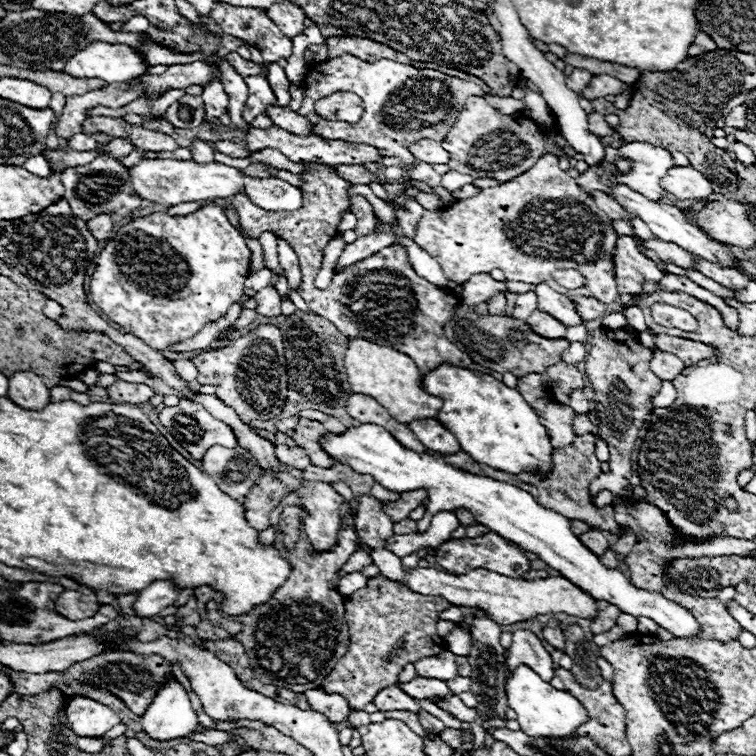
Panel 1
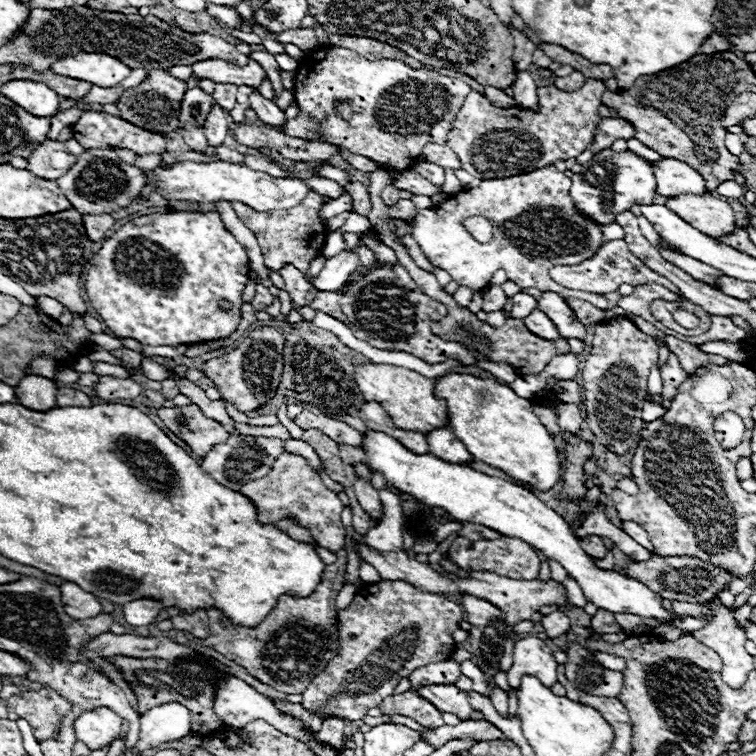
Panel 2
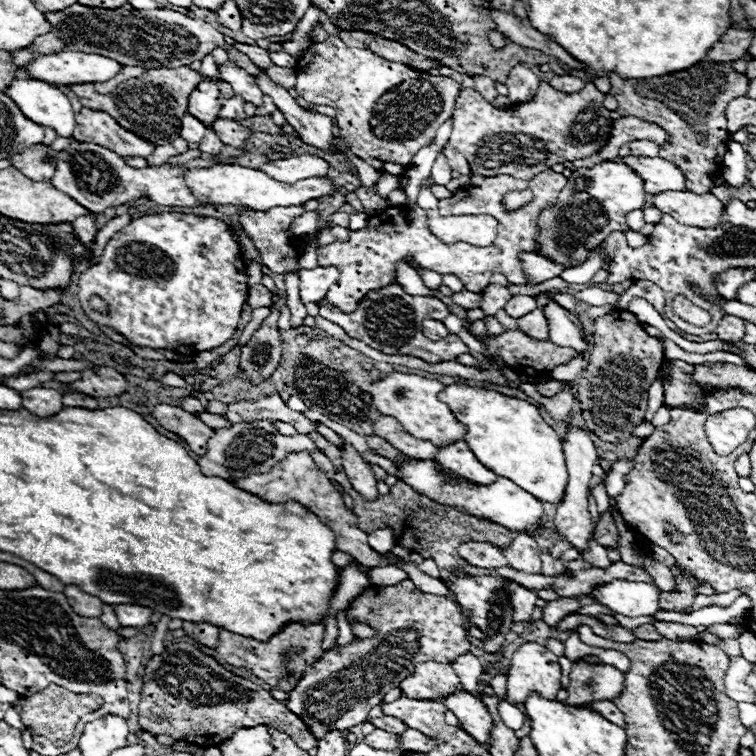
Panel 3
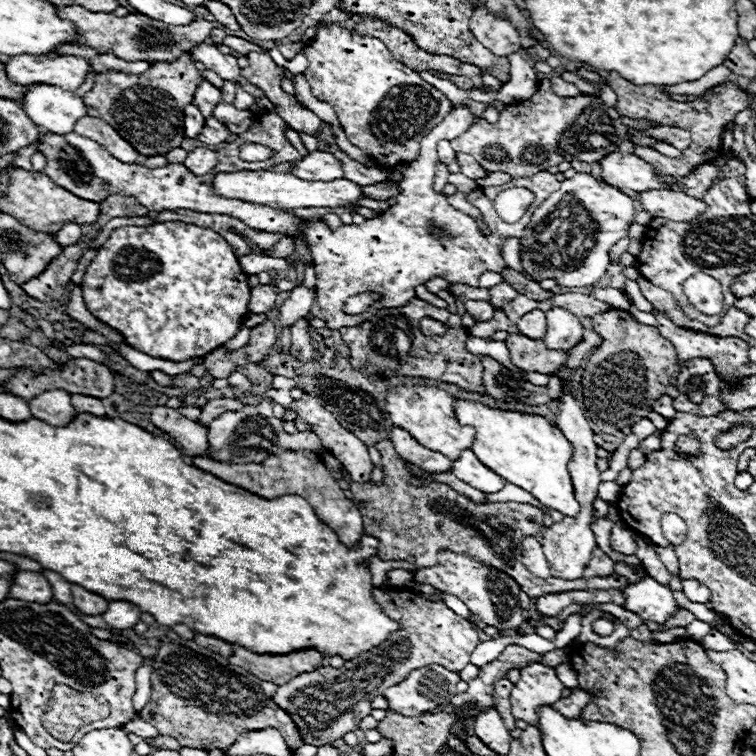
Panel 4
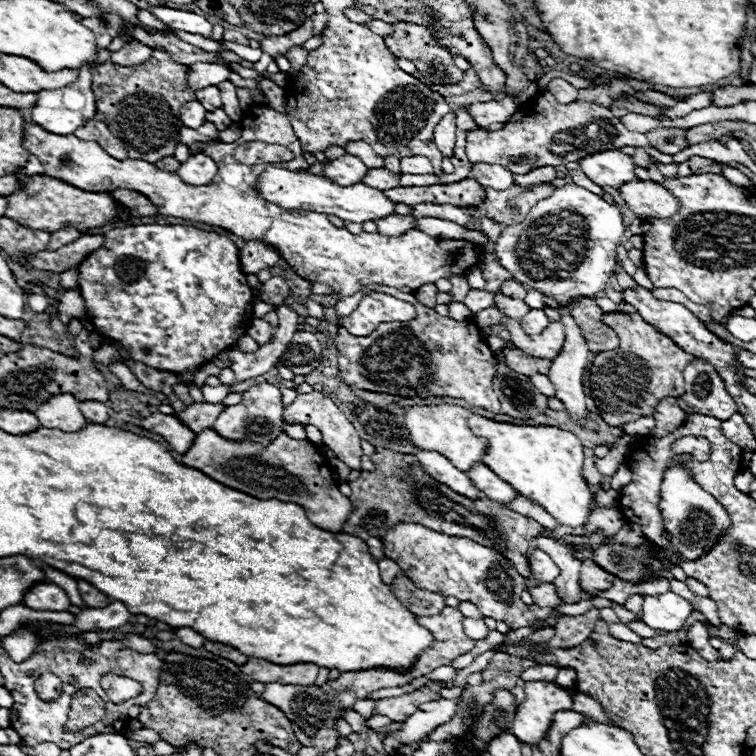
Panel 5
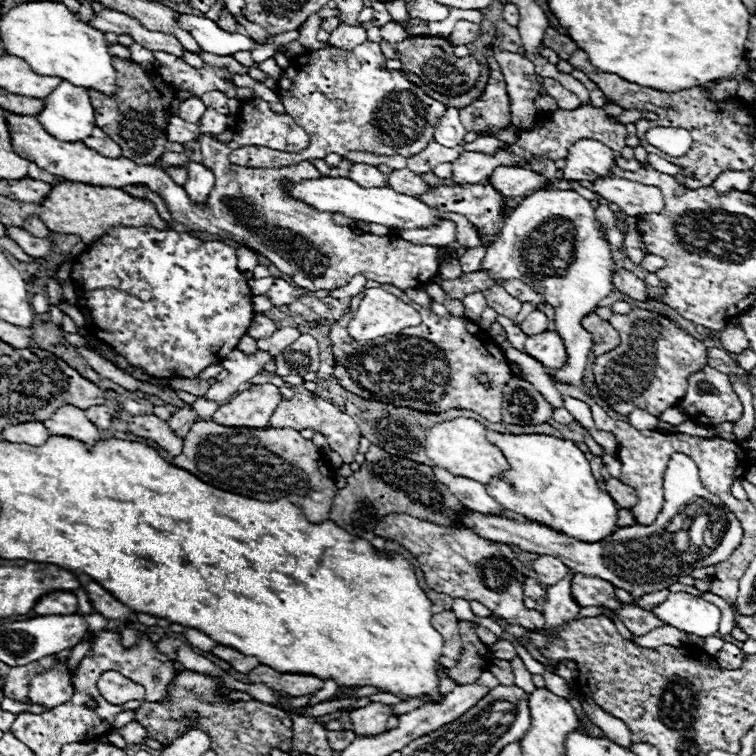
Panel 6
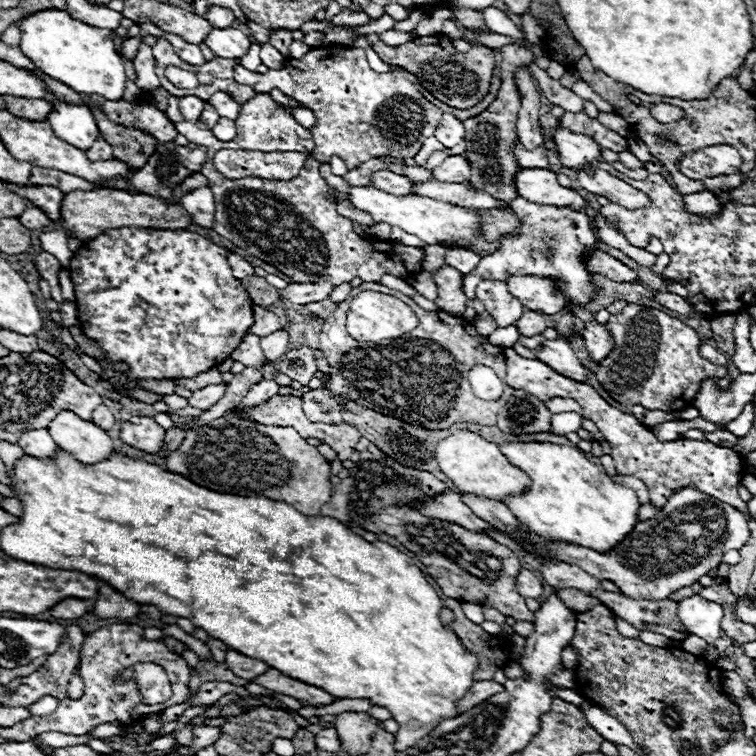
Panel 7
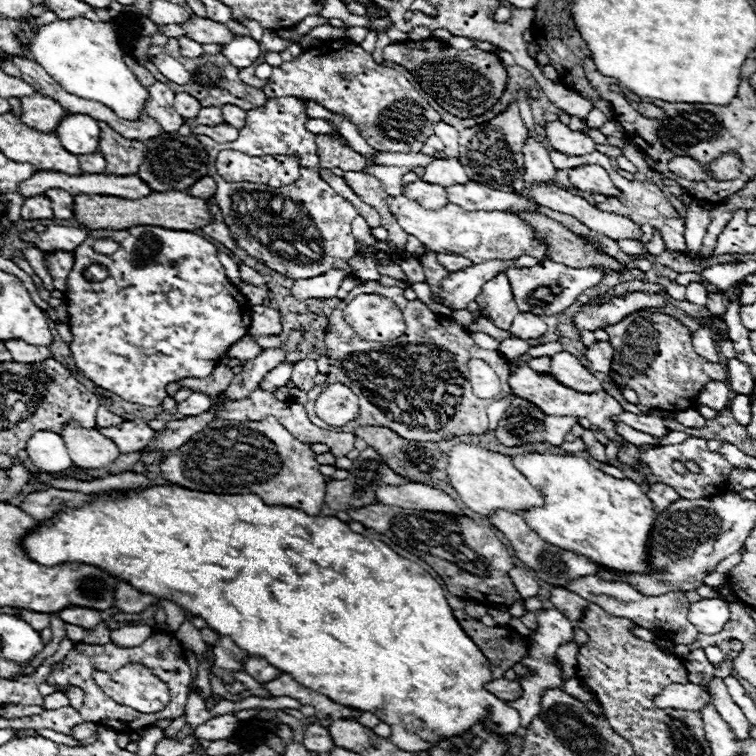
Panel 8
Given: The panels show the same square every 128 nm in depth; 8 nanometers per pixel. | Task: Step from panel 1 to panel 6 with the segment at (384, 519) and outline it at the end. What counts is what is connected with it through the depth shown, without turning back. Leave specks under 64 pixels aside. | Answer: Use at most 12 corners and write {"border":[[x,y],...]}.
{"border":[[282,398],[270,426],[312,428],[346,464],[362,436],[328,400]]}

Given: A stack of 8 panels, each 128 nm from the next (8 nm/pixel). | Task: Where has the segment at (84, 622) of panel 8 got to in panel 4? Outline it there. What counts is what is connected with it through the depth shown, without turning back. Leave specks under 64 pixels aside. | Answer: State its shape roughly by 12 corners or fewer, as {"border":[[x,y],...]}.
{"border":[[42,574],[12,578],[10,596],[46,604],[54,598]]}

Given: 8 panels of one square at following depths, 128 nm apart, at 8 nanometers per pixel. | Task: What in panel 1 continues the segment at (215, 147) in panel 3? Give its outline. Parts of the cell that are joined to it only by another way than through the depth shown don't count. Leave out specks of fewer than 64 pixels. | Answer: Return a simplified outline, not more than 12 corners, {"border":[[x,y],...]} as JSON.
{"border":[[220,80],[204,86],[206,118],[220,124],[228,96]]}

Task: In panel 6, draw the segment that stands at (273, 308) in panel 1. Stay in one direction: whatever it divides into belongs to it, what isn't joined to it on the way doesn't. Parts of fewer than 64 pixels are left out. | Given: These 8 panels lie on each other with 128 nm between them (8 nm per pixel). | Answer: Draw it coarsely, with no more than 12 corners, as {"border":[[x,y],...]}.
{"border":[[282,278],[264,294],[272,306],[288,306],[312,294]]}

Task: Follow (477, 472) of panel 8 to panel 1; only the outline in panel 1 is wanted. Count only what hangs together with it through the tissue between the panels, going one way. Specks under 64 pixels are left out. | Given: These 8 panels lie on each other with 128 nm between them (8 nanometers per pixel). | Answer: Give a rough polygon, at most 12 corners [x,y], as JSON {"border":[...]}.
{"border":[[364,338],[344,356],[352,390],[398,422],[436,418],[408,356]]}

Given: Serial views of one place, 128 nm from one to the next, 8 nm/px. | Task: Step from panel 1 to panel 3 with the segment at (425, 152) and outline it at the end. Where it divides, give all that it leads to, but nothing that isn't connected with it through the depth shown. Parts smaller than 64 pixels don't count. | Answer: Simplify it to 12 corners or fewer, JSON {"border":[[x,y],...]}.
{"border":[[446,146],[444,154],[452,170],[472,176],[472,170],[458,150]]}

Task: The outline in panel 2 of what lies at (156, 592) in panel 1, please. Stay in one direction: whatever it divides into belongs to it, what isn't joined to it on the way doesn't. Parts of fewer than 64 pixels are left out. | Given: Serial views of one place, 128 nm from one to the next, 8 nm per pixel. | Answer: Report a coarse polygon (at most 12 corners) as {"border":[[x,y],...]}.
{"border":[[156,600],[124,604],[124,618],[132,626],[154,622],[162,604]]}

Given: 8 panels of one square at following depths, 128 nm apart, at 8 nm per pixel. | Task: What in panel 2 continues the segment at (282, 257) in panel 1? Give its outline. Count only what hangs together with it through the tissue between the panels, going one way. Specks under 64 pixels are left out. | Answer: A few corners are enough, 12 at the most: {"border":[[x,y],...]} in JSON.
{"border":[[294,268],[280,270],[292,306],[304,306],[304,296],[310,290],[306,276]]}

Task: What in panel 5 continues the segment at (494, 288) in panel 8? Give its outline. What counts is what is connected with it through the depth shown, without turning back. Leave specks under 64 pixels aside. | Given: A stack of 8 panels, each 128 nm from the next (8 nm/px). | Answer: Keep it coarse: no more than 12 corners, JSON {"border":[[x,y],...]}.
{"border":[[494,294],[496,306],[506,316],[520,320],[530,308],[524,300]]}

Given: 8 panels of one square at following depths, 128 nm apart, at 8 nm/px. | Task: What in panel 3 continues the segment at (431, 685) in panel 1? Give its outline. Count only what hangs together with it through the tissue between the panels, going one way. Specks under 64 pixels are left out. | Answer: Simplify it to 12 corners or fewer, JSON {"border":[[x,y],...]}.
{"border":[[472,694],[442,700],[460,726],[490,742],[492,716]]}

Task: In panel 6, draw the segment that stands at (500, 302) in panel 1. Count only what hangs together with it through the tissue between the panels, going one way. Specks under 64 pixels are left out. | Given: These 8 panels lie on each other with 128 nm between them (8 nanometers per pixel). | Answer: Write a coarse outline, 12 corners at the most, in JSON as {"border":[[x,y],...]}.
{"border":[[506,280],[502,286],[520,302],[546,304],[532,286],[522,280]]}

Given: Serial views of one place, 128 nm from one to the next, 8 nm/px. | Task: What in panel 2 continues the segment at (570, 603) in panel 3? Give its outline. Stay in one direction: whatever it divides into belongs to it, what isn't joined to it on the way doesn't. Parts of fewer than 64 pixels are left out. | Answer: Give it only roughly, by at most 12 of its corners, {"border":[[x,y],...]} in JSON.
{"border":[[562,610],[542,618],[548,638],[570,632],[570,620]]}

